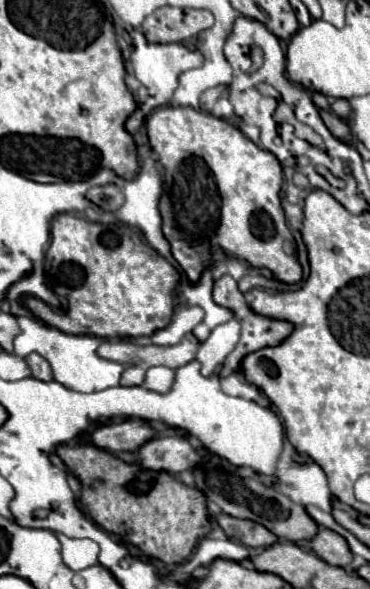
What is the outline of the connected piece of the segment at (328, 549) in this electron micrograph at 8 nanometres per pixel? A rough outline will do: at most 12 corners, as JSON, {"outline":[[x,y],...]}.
{"outline":[[321,528],[309,548],[331,566],[347,566],[353,554],[339,534]]}

